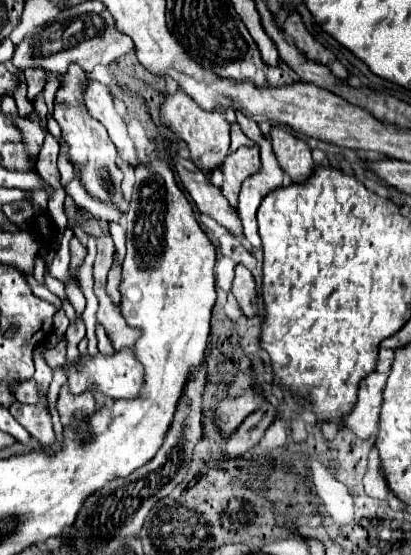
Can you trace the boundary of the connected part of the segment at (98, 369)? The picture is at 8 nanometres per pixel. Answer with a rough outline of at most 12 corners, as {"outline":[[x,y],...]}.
{"outline":[[131,349],[81,355],[65,367],[69,393],[131,399],[143,367]]}

